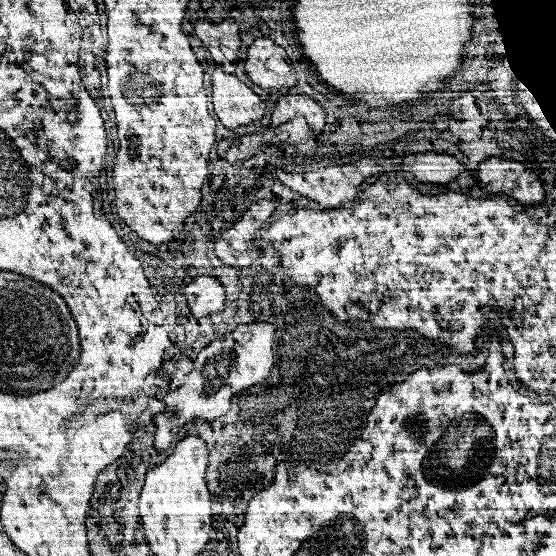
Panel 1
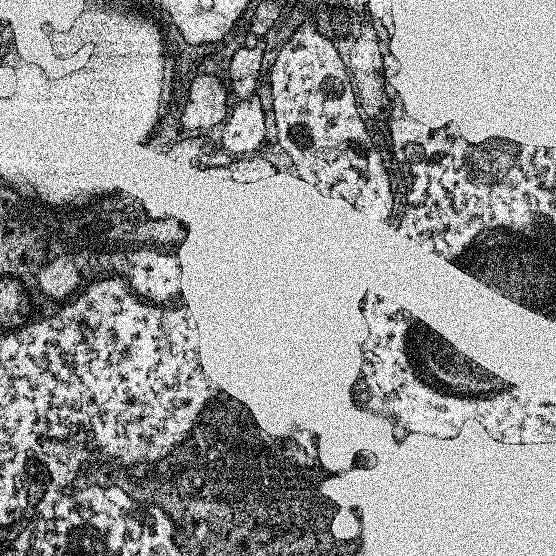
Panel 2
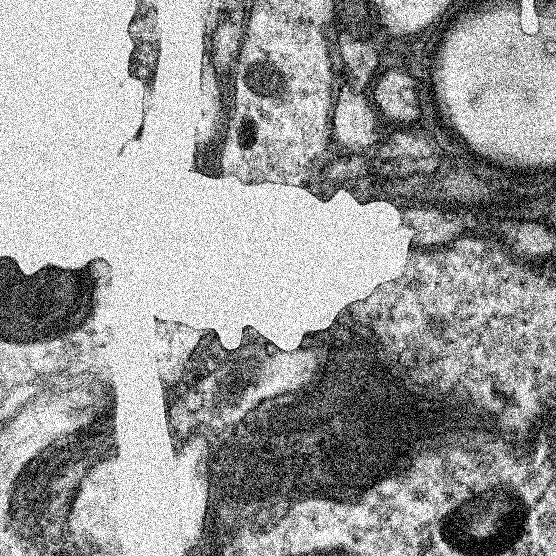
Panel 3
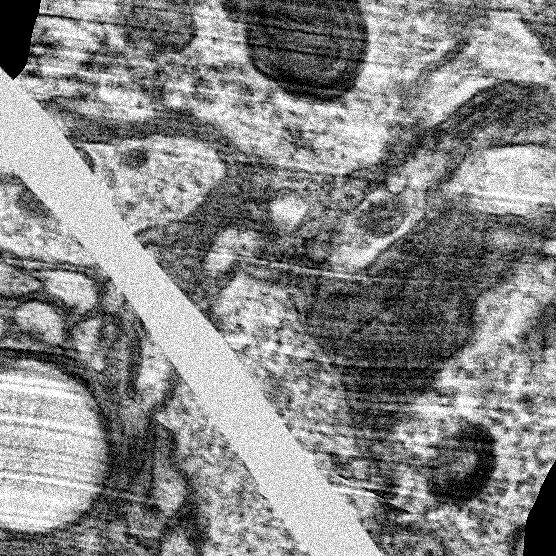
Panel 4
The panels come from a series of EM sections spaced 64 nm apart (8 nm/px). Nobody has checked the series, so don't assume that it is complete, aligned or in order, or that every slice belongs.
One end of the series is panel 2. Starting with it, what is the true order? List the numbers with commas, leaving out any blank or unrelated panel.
2, 4, 3, 1

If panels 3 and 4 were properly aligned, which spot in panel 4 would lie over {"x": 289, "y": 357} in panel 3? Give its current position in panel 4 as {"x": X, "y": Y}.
{"x": 332, "y": 264}

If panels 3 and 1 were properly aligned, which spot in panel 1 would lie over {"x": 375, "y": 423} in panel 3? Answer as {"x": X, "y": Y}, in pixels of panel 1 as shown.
{"x": 336, "y": 389}

